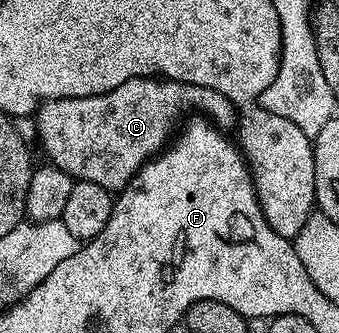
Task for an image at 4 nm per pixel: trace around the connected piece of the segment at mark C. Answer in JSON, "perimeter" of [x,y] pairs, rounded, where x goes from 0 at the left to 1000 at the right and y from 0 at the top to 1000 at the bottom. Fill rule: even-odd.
{"perimeter":[[[437,228],[363,246],[363,258],[339,258],[339,270],[316,282],[257,294],[136,300],[103,339],[103,369],[115,432],[133,441],[136,462],[156,477],[147,480],[153,502],[180,505],[198,526],[212,529],[218,544],[280,547],[319,577],[342,583],[378,559],[386,535],[422,495],[501,429],[525,381],[522,357],[543,336],[590,342],[655,390],[676,390],[676,381],[684,387],[702,369],[702,327],[658,282],[634,270],[611,270],[599,258],[563,258],[513,240]]]}

